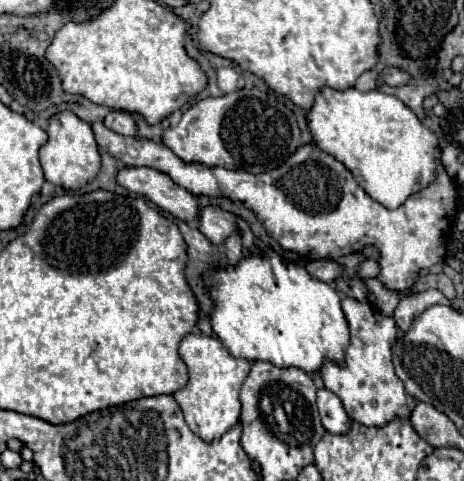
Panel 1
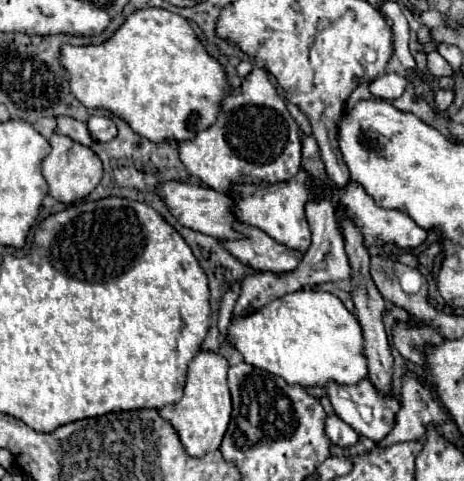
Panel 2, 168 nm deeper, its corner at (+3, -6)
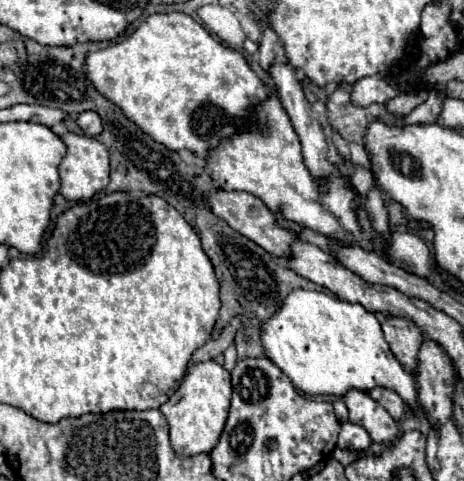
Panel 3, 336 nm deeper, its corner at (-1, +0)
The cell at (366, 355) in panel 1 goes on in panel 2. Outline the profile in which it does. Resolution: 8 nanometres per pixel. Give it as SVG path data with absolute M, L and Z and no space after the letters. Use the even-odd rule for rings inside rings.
M368 378L360 380L356 386L340 386L336 382L328 382L326 386L328 398L334 406L334 412L352 426L360 436L366 436L374 442L386 438L394 426L394 418L400 410L400 398L394 392L380 392Z

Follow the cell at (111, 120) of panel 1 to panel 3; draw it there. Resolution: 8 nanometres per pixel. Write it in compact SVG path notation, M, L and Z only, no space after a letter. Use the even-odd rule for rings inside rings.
M82 112L76 118L76 124L84 130L86 136L98 136L102 132L102 122L100 116L96 116L96 112Z

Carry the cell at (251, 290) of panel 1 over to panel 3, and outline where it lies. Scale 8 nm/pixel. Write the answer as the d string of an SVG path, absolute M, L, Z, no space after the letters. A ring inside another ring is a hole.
M294 290L282 308L262 326L268 358L304 394L344 396L348 390L368 392L376 386L394 390L406 408L416 408L416 372L406 372L384 340L380 322L362 304L350 304L326 292Z

